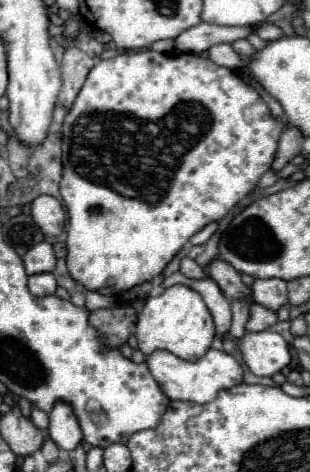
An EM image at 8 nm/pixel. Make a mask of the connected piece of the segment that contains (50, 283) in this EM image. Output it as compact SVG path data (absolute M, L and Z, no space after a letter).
M39 273L39 275L31 275L29 277L29 291L35 297L45 297L45 295L53 295L57 289L55 277L53 273Z

